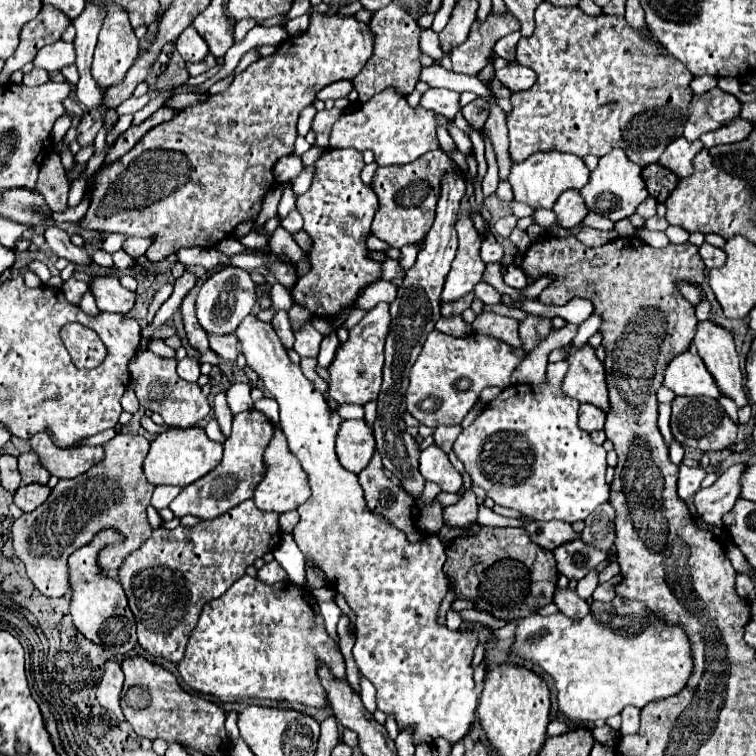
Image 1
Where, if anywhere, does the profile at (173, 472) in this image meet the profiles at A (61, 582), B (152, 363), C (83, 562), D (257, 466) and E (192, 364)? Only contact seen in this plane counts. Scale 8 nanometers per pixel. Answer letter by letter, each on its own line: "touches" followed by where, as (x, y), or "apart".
A: touches (143, 468)
B: touches (182, 427)
C: apart
D: touches (208, 471)
E: apart

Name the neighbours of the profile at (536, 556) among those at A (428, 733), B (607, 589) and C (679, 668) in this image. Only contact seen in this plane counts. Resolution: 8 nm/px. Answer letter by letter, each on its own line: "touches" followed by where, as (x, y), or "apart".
A: touches (443, 566)
B: apart
C: touches (527, 615)

